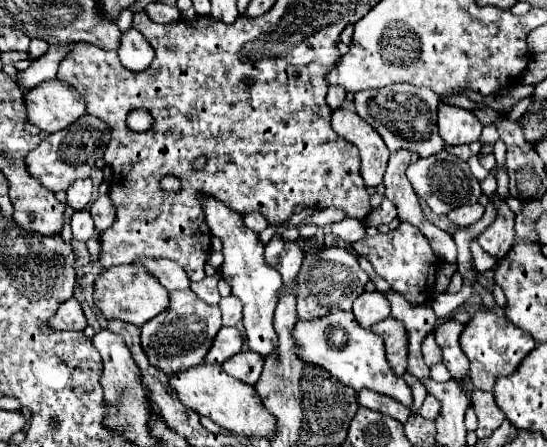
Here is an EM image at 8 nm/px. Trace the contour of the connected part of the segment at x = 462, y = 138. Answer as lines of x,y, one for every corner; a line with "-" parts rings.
440,103
438,127
440,127
440,137
448,145
464,145
464,143
480,141
480,133
484,125
478,121
474,113
462,107

